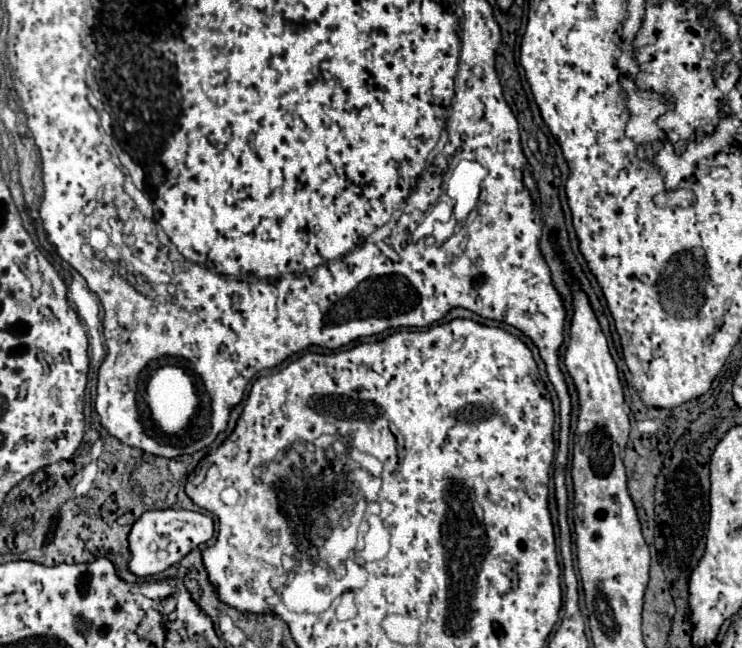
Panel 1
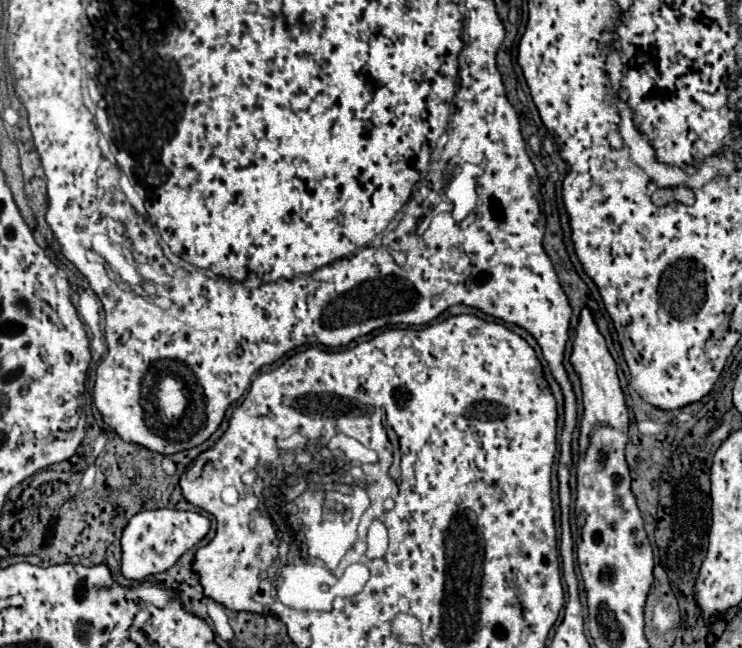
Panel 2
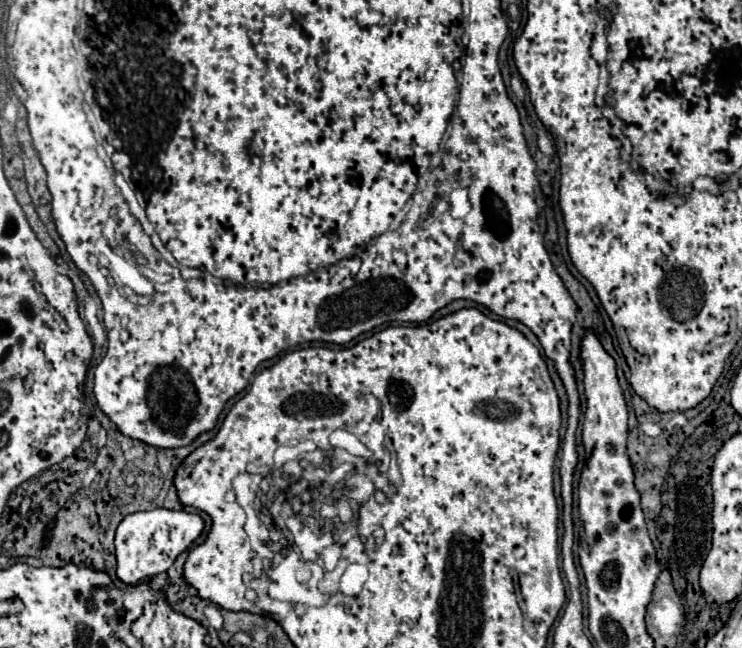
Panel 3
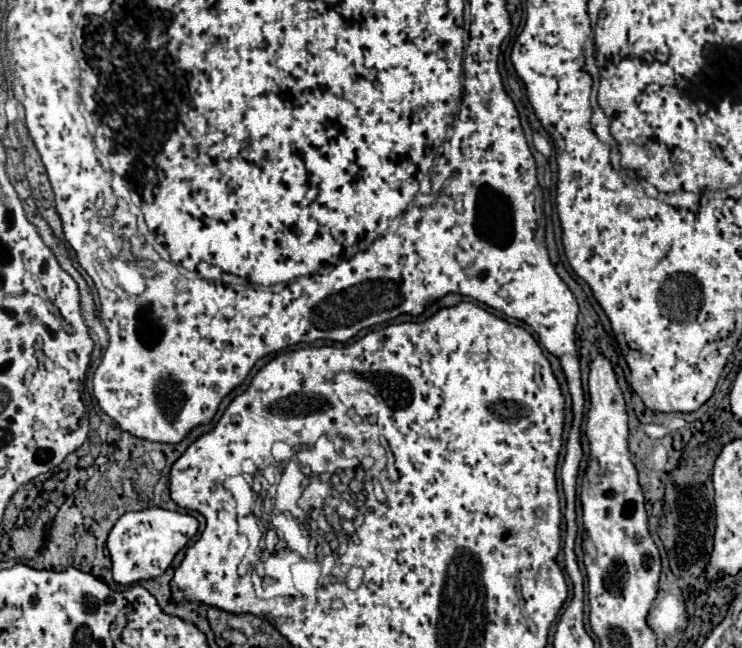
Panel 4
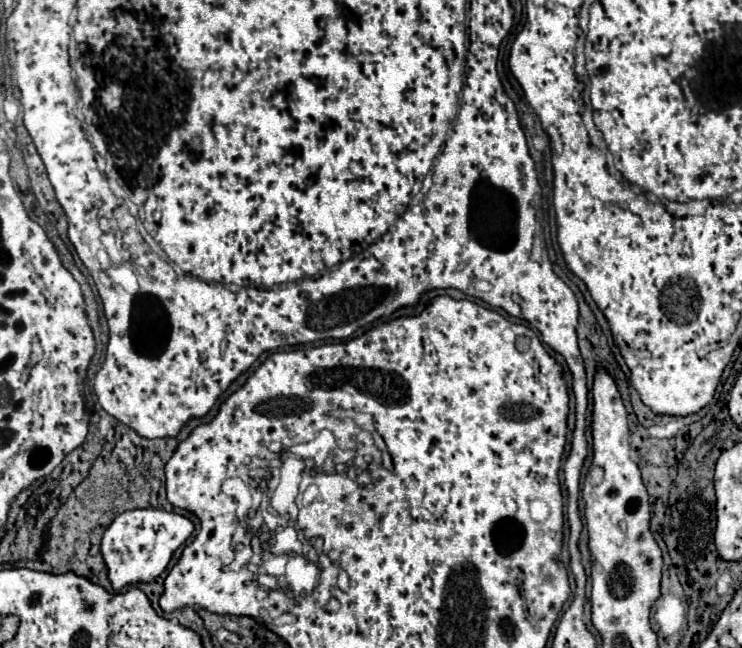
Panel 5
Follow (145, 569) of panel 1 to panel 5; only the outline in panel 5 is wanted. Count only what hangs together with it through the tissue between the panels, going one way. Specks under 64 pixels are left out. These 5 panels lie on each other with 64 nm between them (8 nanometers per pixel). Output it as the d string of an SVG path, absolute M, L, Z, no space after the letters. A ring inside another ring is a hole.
M158 508L130 510L116 516L114 522L106 528L100 544L100 554L108 568L108 580L112 588L120 590L126 584L152 582L158 578L166 570L172 552L190 538L192 530L194 524L188 518Z

